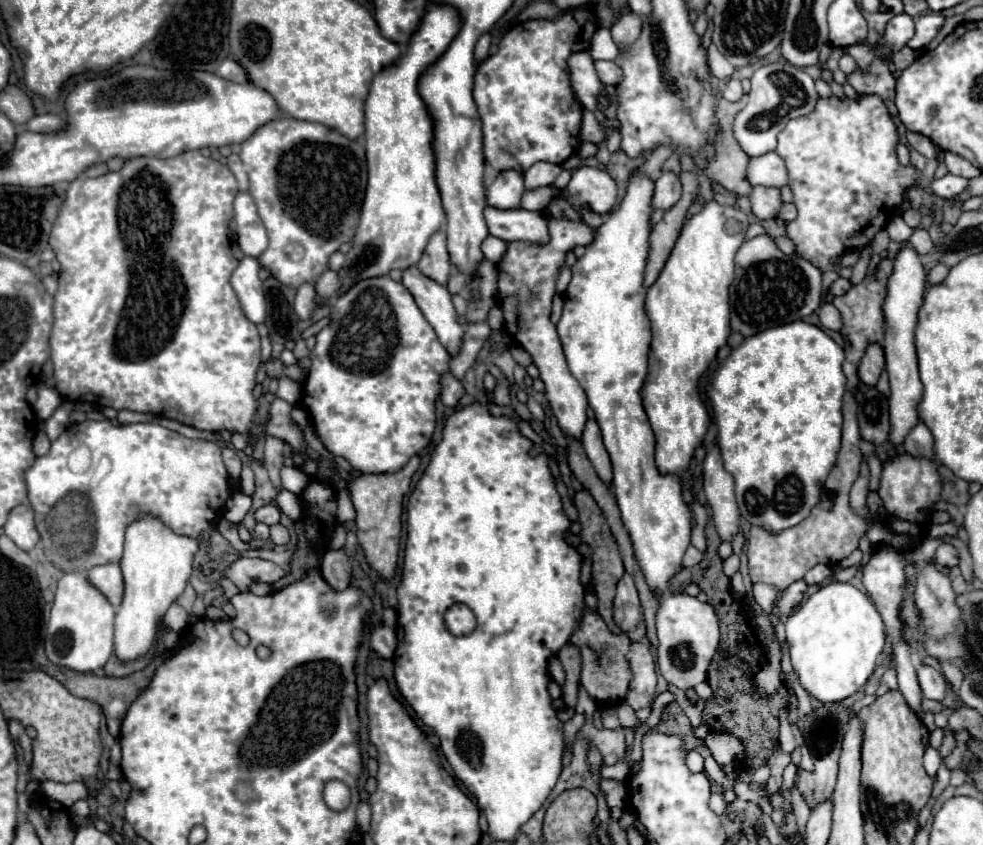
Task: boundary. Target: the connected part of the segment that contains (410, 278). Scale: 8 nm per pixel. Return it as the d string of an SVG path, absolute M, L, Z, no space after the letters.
M409 266L407 270L403 270L401 284L411 292L419 310L433 326L447 352L455 354L463 340L463 326L457 324L457 312L447 288L431 282L431 278L427 278L425 274L419 274L417 266Z

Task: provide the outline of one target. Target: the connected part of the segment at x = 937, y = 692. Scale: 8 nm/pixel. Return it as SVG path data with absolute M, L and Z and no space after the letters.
M923 664L917 670L917 678L919 678L919 686L921 686L925 698L939 700L939 702L945 698L947 686L945 686L945 678L943 678L941 672L937 672L935 668Z

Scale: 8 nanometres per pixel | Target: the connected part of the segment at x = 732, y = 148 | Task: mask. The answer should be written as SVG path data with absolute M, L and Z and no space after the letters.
M719 98L717 104L719 140L715 144L715 158L709 164L709 168L703 168L703 172L709 176L709 180L717 180L727 190L747 196L751 192L751 184L747 180L747 164L751 158L743 152L739 142L735 142L731 130L731 122L743 106L745 98L741 102L727 102L725 98Z

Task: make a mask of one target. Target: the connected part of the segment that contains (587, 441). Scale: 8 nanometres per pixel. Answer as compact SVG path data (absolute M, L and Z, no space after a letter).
M589 418L585 428L583 428L583 434L581 434L581 444L589 456L589 460L593 462L593 468L597 470L599 478L605 482L605 484L611 484L611 460L609 460L609 454L603 446L603 438L601 438L601 430L599 430L599 424Z

